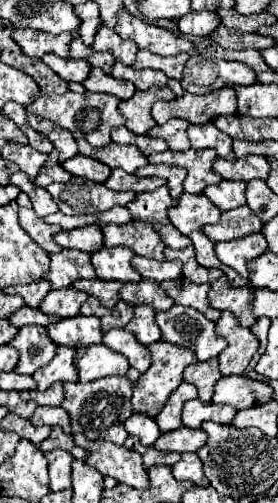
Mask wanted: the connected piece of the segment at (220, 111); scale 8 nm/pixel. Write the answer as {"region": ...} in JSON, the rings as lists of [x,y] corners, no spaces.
{"region":[[[230,86],[204,96],[184,94],[172,102],[156,102],[152,106],[152,118],[156,124],[164,124],[170,118],[184,118],[190,124],[206,124],[228,114],[236,114],[236,92]]]}

